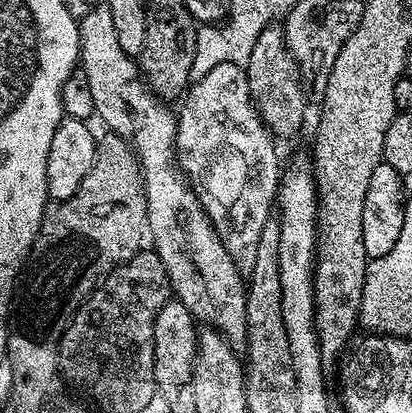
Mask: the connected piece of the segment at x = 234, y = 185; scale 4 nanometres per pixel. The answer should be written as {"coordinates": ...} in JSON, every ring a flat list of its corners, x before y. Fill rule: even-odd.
{"coordinates":[[222,63,203,75,203,79,192,82,181,103,175,135,177,167,185,174,185,179,199,199,203,211,225,242,238,272,248,275,253,272,259,259,259,239,263,235,263,227,270,224,269,212,274,212,283,176,283,165,277,162,277,149,273,146,275,138,263,123,251,99,244,68,235,63]]}

